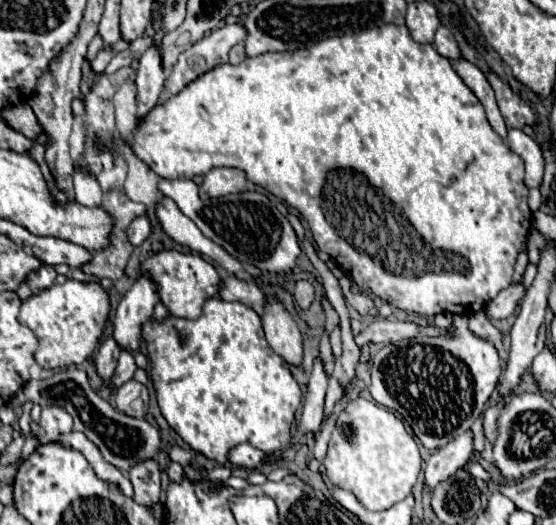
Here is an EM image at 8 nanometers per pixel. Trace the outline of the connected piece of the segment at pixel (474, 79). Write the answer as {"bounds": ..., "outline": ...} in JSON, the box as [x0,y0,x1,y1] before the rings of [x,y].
{"bounds":[454,59,506,137],"outline":[[[466,59],[454,61],[454,67],[456,67],[456,73],[462,77],[462,81],[464,81],[464,83],[472,89],[472,93],[480,99],[480,103],[482,103],[484,109],[486,109],[486,113],[490,113],[490,115],[488,115],[488,117],[490,117],[490,125],[492,125],[496,131],[500,131],[500,135],[504,137],[504,135],[506,135],[506,125],[504,125],[504,119],[502,119],[500,109],[498,109],[498,105],[496,105],[494,91],[492,91],[492,87],[490,87],[490,83],[486,81],[484,73],[482,73],[476,65],[472,65],[470,61],[466,61]]]}

